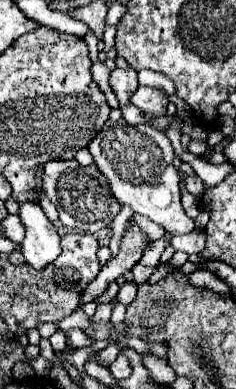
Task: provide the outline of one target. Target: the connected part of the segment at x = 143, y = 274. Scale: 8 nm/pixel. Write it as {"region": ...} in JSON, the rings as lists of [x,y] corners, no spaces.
{"region":[[[136,264],[136,266],[132,268],[133,281],[140,286],[140,284],[144,284],[144,282],[149,279],[152,272],[154,272],[154,268],[146,268],[146,266],[142,266],[142,264]]]}

